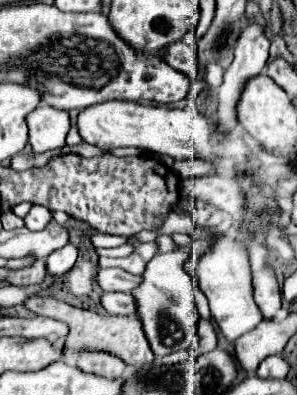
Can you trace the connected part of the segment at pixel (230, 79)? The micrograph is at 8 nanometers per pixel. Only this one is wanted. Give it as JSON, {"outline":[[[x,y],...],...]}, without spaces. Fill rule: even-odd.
{"outline":[[[249,22],[249,24],[241,30],[241,34],[239,34],[239,38],[237,38],[237,44],[235,44],[235,60],[233,60],[233,64],[227,68],[225,78],[223,78],[223,84],[221,84],[221,88],[217,90],[219,108],[217,108],[217,118],[215,118],[215,120],[217,120],[217,124],[221,124],[221,130],[229,132],[229,130],[233,130],[233,128],[237,126],[235,106],[237,106],[241,88],[243,88],[243,84],[245,84],[245,80],[247,80],[249,76],[259,74],[259,72],[265,68],[265,64],[267,64],[267,60],[269,60],[269,44],[271,44],[271,42],[269,42],[269,38],[265,36],[265,28],[263,28],[261,24]]]}

